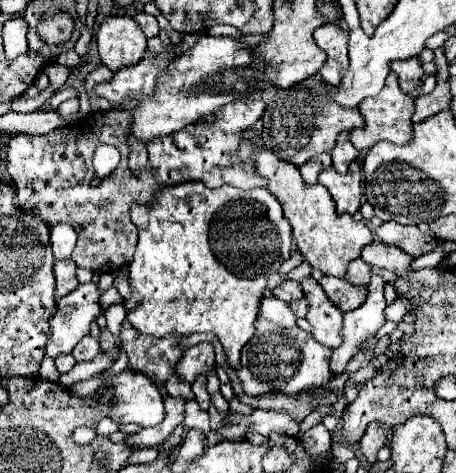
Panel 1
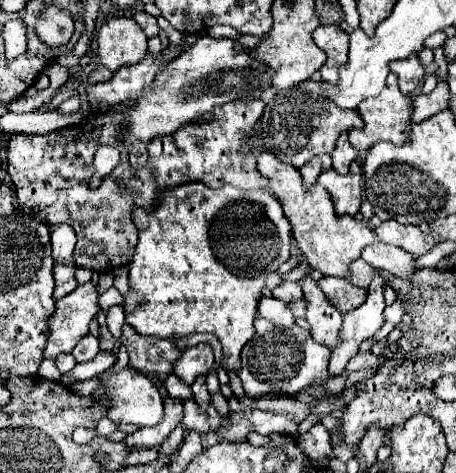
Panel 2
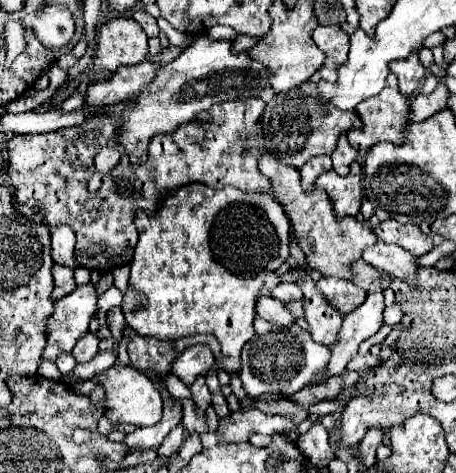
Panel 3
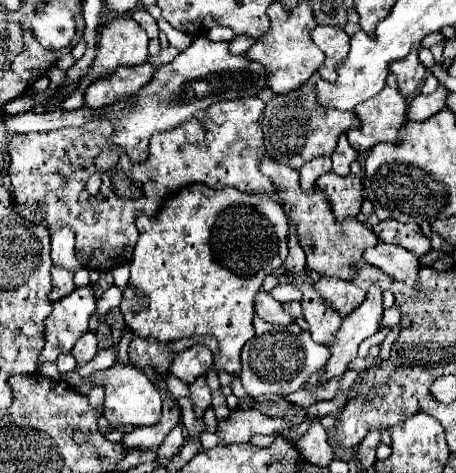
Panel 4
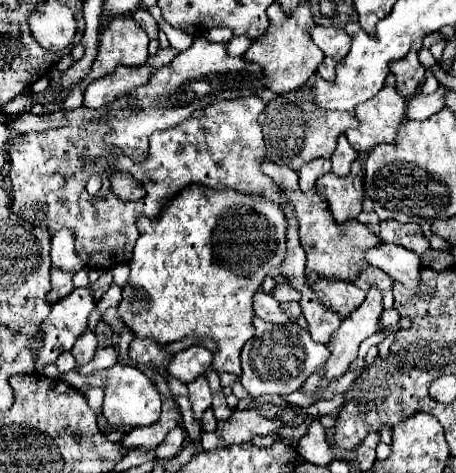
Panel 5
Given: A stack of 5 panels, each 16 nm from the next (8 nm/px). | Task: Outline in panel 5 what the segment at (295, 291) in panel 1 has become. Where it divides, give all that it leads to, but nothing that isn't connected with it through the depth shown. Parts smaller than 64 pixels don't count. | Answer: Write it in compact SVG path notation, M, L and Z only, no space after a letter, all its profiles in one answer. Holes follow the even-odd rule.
M278 284L276 288L274 288L274 292L272 292L272 296L278 300L278 302L290 302L290 300L300 300L300 292L298 290L294 290L290 284Z

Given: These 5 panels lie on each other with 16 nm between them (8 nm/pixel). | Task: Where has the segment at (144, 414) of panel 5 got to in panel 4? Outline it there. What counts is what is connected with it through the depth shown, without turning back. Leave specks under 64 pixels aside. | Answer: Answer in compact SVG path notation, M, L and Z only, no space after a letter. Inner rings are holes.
M114 364L108 370L100 370L94 372L88 378L78 376L74 370L64 374L62 380L66 380L70 386L82 386L82 384L92 384L92 386L102 386L106 392L104 398L104 416L110 422L110 426L118 428L118 426L152 426L156 424L156 420L160 420L160 412L162 412L162 400L160 400L160 392L156 390L156 386L146 378L146 374L130 364Z

